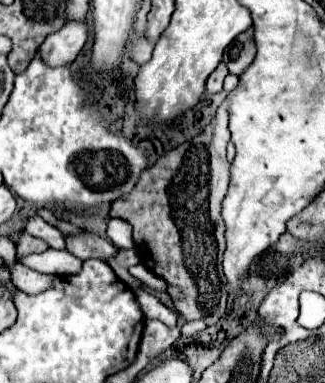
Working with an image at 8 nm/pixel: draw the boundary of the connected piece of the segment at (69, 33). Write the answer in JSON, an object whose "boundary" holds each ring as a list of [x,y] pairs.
{"boundary":[[[69,21],[65,23],[57,33],[51,33],[41,45],[39,45],[39,57],[49,67],[63,67],[75,61],[79,51],[83,49],[87,41],[87,25]]]}

